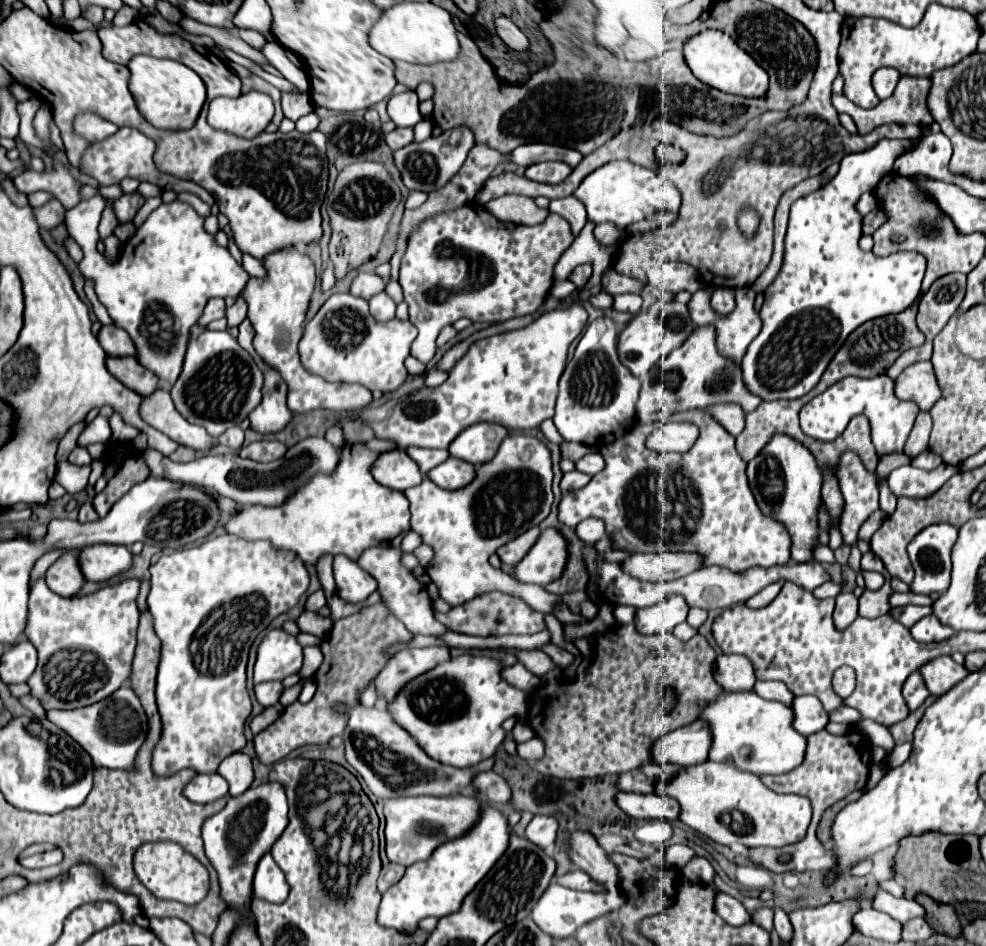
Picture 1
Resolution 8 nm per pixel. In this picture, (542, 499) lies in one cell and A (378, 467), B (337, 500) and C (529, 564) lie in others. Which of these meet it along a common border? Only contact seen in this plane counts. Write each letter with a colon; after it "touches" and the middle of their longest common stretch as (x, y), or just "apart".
A: touches (414, 485)
B: touches (408, 508)
C: touches (527, 582)

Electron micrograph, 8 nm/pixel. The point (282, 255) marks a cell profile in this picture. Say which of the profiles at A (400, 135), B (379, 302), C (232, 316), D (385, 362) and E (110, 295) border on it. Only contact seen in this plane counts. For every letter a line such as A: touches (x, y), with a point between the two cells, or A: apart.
A: apart
B: apart
C: touches (246, 304)
D: touches (320, 375)
E: touches (244, 287)

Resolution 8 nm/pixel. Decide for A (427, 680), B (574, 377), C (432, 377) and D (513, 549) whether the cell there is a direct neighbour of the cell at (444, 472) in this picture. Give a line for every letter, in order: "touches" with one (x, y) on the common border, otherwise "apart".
A: apart
B: apart
C: apart
D: apart

